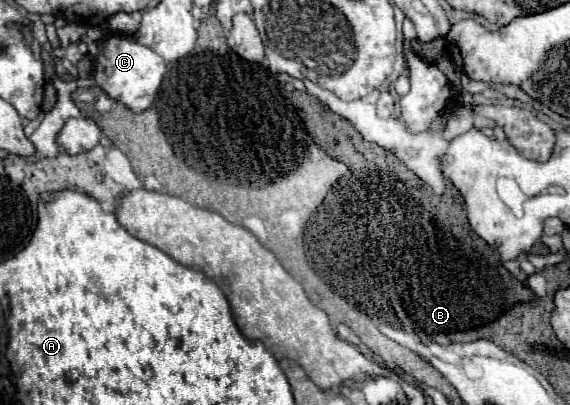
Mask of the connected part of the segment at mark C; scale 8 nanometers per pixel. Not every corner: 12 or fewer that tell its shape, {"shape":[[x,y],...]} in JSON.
{"shape":[[110,36],[96,84],[134,112],[152,106],[166,62]]}

